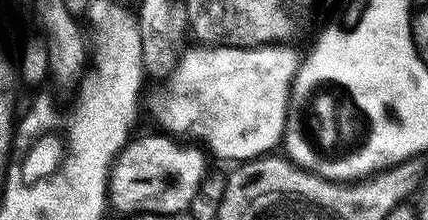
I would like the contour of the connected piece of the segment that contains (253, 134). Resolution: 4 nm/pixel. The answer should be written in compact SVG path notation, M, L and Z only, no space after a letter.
M278 42L276 44L263 44L259 48L210 48L208 46L190 47L185 56L182 57L178 64L175 75L168 79L169 97L165 100L165 113L162 114L161 120L165 123L164 131L169 134L181 134L177 132L186 132L186 137L197 138L199 136L207 140L206 145L217 154L221 160L233 160L232 162L244 162L254 160L257 156L263 156L274 151L273 148L282 143L285 138L285 124L289 121L289 104L290 97L293 95L293 83L298 72L301 69L303 61L302 54L292 48L292 43Z

